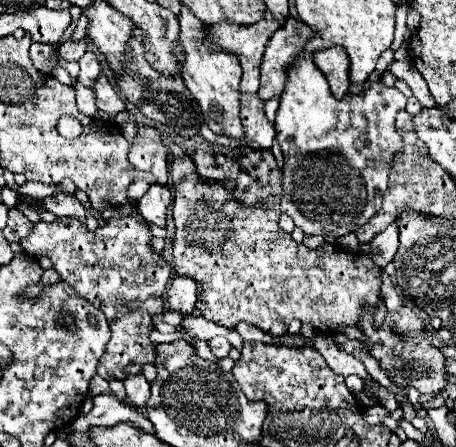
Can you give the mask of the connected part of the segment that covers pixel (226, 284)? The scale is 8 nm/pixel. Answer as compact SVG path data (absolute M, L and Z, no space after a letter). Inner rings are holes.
M178 146L172 148L176 152L170 170L174 188L172 218L176 224L174 272L196 280L196 308L204 318L226 328L234 328L244 320L264 332L282 336L296 318L312 324L318 332L336 332L340 324L356 324L360 308L376 306L382 278L370 256L352 254L334 244L310 250L294 242L278 226L278 196L268 196L250 208L242 208L220 182L202 182L194 162L180 154ZM188 218L216 218L220 226L236 226L236 230L228 230L212 246L200 246L200 242L188 242Z

